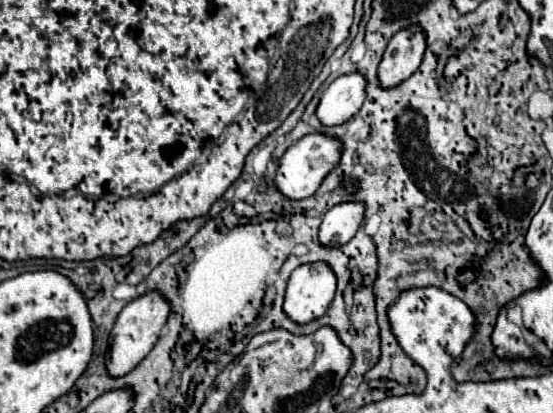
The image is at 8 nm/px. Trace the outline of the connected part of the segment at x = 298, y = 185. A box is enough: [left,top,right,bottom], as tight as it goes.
[274,134,342,200]

